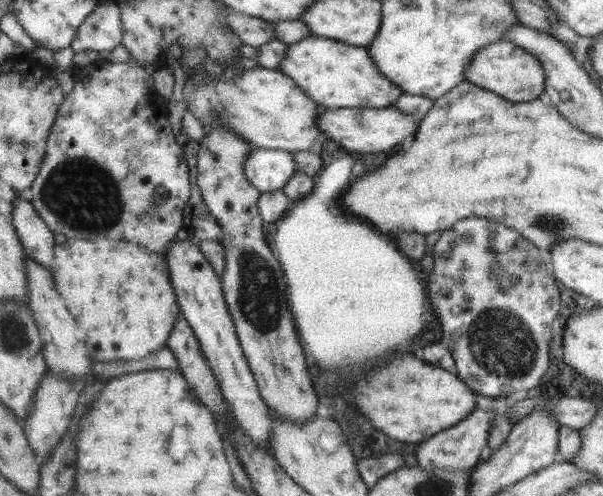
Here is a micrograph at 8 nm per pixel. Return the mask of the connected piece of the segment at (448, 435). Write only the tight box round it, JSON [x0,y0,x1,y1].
[416,399,510,471]

